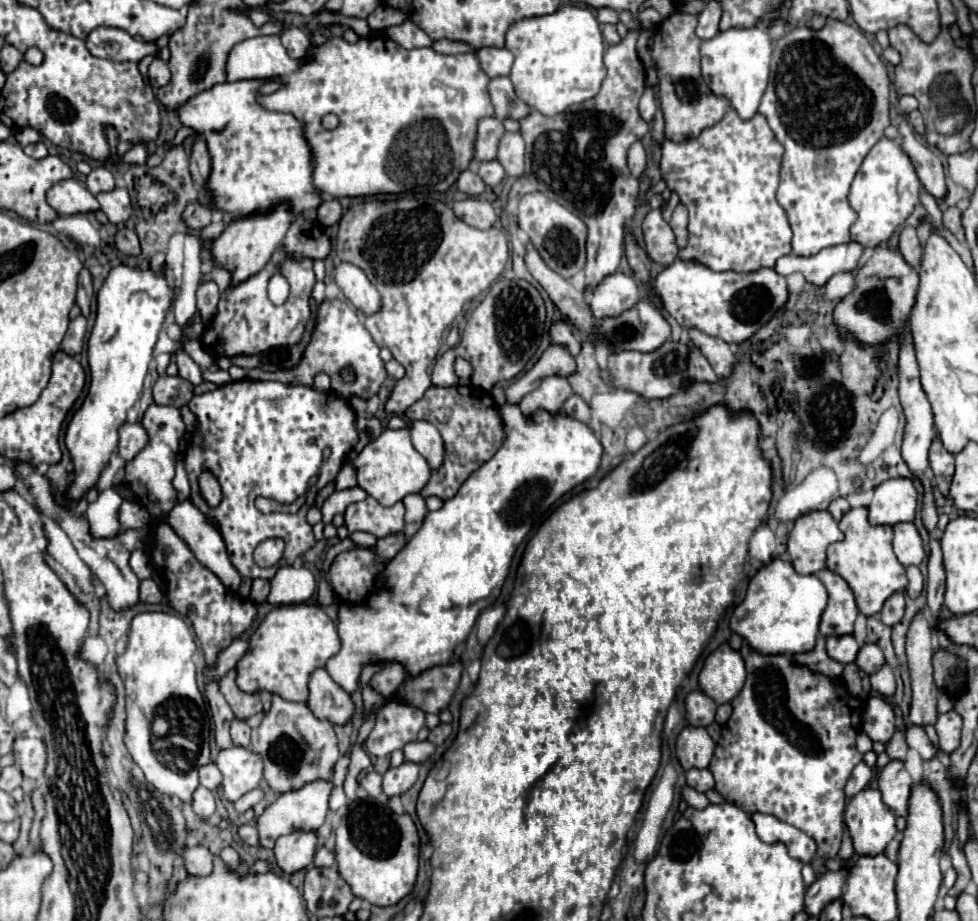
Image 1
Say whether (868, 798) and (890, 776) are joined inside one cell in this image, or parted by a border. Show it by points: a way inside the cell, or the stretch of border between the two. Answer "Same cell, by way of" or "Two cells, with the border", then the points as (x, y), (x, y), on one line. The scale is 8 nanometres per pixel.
Two cells, with the border (877, 787), (880, 789), (884, 804), (897, 817)

